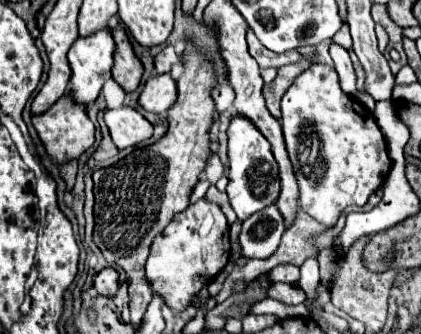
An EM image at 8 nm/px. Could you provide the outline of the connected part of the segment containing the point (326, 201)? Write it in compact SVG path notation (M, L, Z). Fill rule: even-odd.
M311 63L311 67L293 81L281 101L281 127L299 183L299 205L325 227L333 227L345 207L363 207L369 195L377 191L389 175L391 159L375 117L341 89L339 75L331 65ZM303 123L315 123L315 131L319 131L319 139L323 139L323 179L319 179L319 183L311 183L311 179L303 175L299 155L295 155L295 147L299 147L299 127L303 127Z

